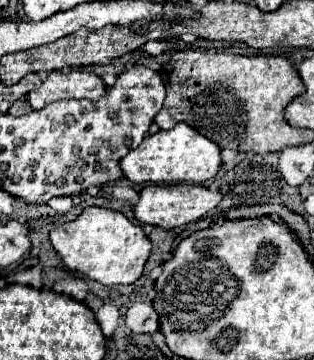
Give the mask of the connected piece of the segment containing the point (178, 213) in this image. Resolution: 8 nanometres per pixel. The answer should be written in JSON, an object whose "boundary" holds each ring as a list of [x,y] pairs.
{"boundary":[[[145,185],[139,193],[139,201],[133,205],[135,219],[143,225],[157,225],[161,229],[177,229],[181,225],[199,221],[205,217],[217,203],[221,193],[207,189],[203,185]]]}

